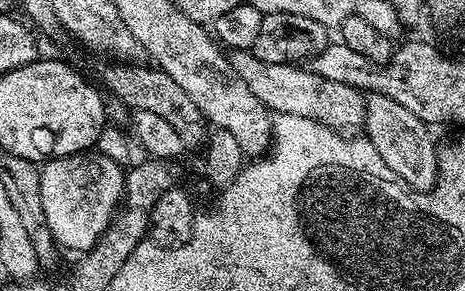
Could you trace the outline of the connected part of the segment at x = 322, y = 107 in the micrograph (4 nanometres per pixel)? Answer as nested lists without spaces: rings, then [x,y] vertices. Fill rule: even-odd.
[[[252,51],[230,52],[229,58],[237,77],[249,85],[253,97],[266,105],[275,115],[296,115],[309,117],[321,125],[340,133],[355,133],[364,126],[363,118],[367,112],[367,101],[362,90],[331,81],[318,75],[303,65],[293,63],[263,63]]]

